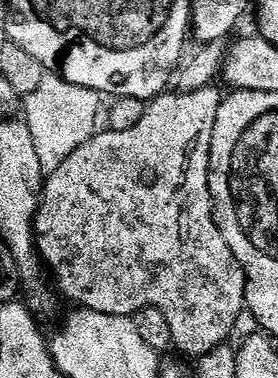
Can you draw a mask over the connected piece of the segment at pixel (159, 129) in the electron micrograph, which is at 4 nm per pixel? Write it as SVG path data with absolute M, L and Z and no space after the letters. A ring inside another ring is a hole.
M209 87L193 93L165 92L145 108L138 127L130 127L130 131L97 132L96 136L91 137L85 145L78 147L78 151L74 151L74 155L70 155L66 159L66 163L62 163L62 167L58 167L58 171L47 174L34 222L36 249L40 252L40 260L50 270L54 281L54 276L56 276L55 284L58 289L58 284L60 284L59 292L62 297L62 292L64 292L65 299L73 301L73 306L98 311L102 315L118 315L119 317L132 317L136 313L142 312L144 308L157 308L170 325L173 346L176 349L180 348L185 354L180 353L188 359L205 357L219 345L225 344L229 340L228 336L231 335L232 328L240 321L240 312L243 314L246 309L244 292L248 278L244 276L244 268L240 266L240 261L234 255L234 251L230 251L218 220L216 221L215 215L212 214L214 190L208 181L208 160L214 135L214 123L218 119L222 100L222 93L219 93L218 90L219 88Z

